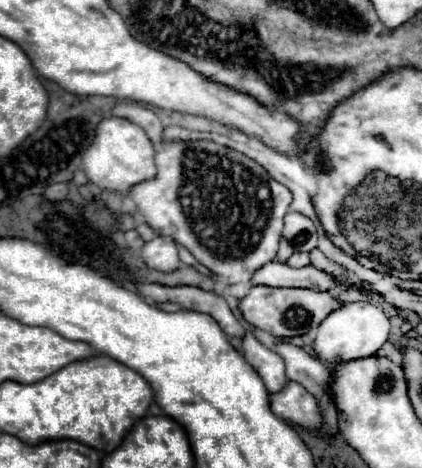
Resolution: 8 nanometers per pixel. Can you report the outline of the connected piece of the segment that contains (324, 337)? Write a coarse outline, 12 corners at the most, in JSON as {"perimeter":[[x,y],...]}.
{"perimeter":[[369,302],[331,312],[313,340],[323,362],[373,356],[389,318]]}

